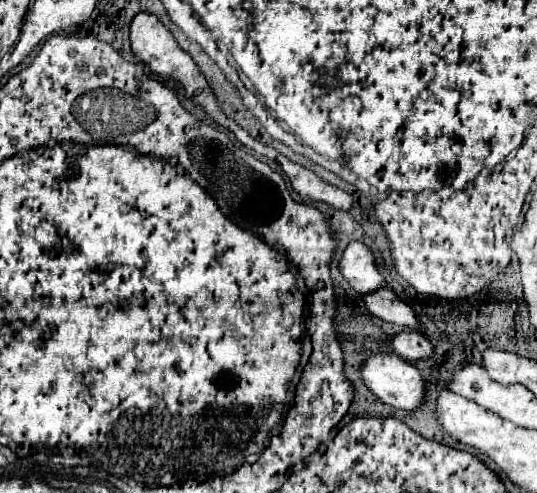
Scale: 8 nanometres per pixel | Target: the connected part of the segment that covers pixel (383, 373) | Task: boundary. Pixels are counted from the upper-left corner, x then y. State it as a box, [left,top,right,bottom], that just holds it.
[358,354,424,412]

